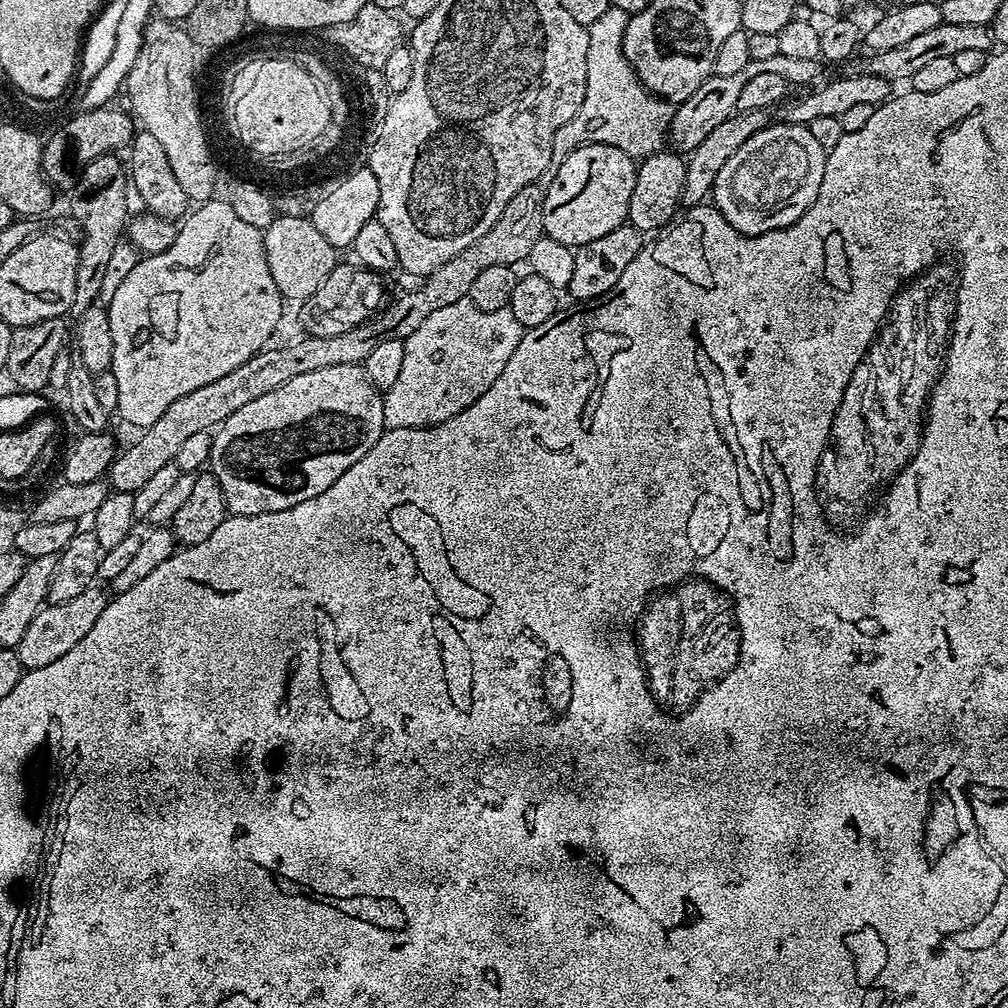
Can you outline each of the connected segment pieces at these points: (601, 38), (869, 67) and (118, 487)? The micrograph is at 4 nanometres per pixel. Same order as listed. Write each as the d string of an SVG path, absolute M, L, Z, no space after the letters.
M615 6L593 24L587 25L586 46L586 98L578 106L578 114L554 134L552 143L553 165L560 164L575 148L584 144L609 144L618 146L633 158L643 158L661 151L672 123L673 105L657 98L645 88L634 74L624 53L624 35L629 13Z
M941 22L934 26L934 30L929 30L926 34L917 34L911 40L907 40L904 45L898 46L894 50L882 50L872 52L863 56L857 55L843 65L842 72L845 76L854 74L874 74L878 78L886 78L889 82L904 80L911 82L914 73L925 64L937 58L952 58L956 54L965 50L982 50L988 52L993 47L994 41L989 25L982 26L954 26Z
M539 183L527 184L502 210L498 222L482 234L466 250L454 254L450 262L438 266L413 292L404 292L392 305L376 313L358 326L346 330L346 334L330 334L326 338L301 335L301 340L293 344L284 344L281 348L265 347L256 353L242 366L230 370L222 378L214 378L214 382L206 382L206 386L198 386L198 390L190 390L190 394L182 394L178 402L170 402L158 418L128 449L121 451L108 468L106 479L117 492L135 493L142 490L142 485L153 476L161 466L173 463L178 449L193 436L203 432L212 432L217 426L224 423L230 414L242 410L246 402L254 402L254 398L262 398L262 394L270 394L270 390L278 390L278 386L286 386L290 378L298 378L298 374L311 374L314 370L326 370L326 366L346 366L347 364L363 365L370 353L382 343L383 340L404 340L434 310L442 310L442 306L450 306L450 302L458 302L467 297L470 286L478 279L478 274L489 266L502 266L510 264L520 266L525 263L530 249L538 238L544 235L544 194L545 189Z

